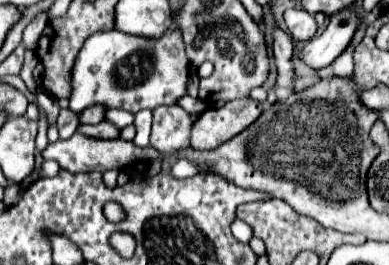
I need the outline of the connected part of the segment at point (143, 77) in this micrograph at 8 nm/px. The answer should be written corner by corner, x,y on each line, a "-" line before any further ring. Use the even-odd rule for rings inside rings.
172,21
172,29
164,37
132,37
120,31
100,31
86,39
76,57
72,71
70,109
82,113
86,107
102,103
106,107
126,109
138,113
142,109
156,109
160,105
174,105
186,95
186,81
190,75
190,61
184,53
184,39
180,25

